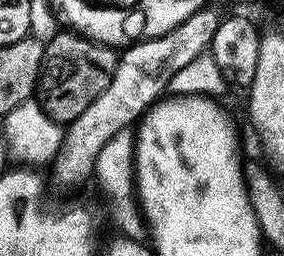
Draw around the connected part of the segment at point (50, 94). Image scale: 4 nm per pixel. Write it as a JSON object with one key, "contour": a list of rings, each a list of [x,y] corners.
{"contour":[[[76,33],[57,35],[50,43],[44,44],[45,52],[41,58],[41,75],[37,78],[35,99],[40,104],[43,113],[51,121],[60,125],[68,125],[107,89],[110,68],[104,67],[97,60],[94,44]]]}

